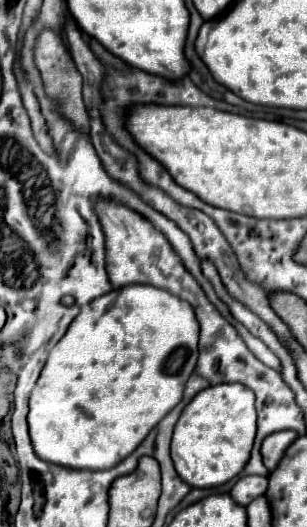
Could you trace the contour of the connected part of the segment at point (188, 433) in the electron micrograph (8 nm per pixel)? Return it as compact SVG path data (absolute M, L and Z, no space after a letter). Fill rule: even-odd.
M240 383L212 385L200 391L182 411L172 437L172 461L190 487L222 485L242 473L256 437L254 393Z

